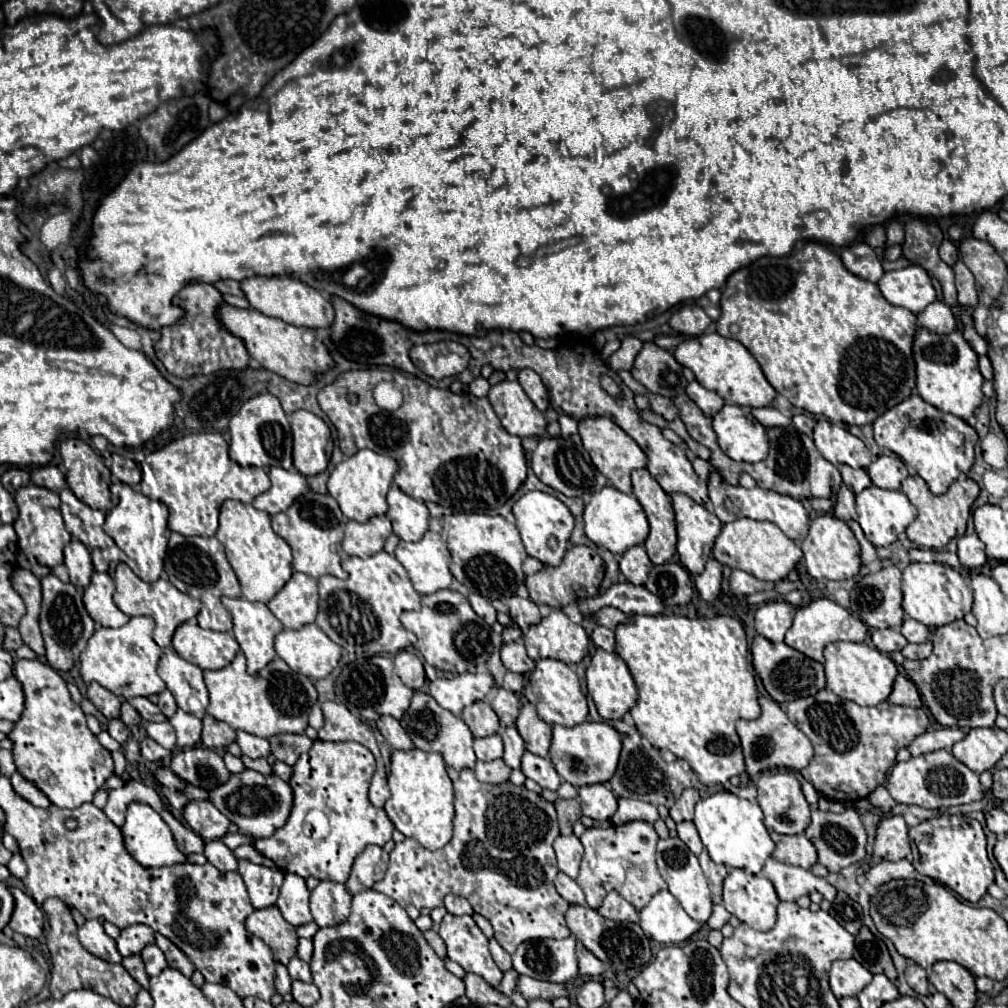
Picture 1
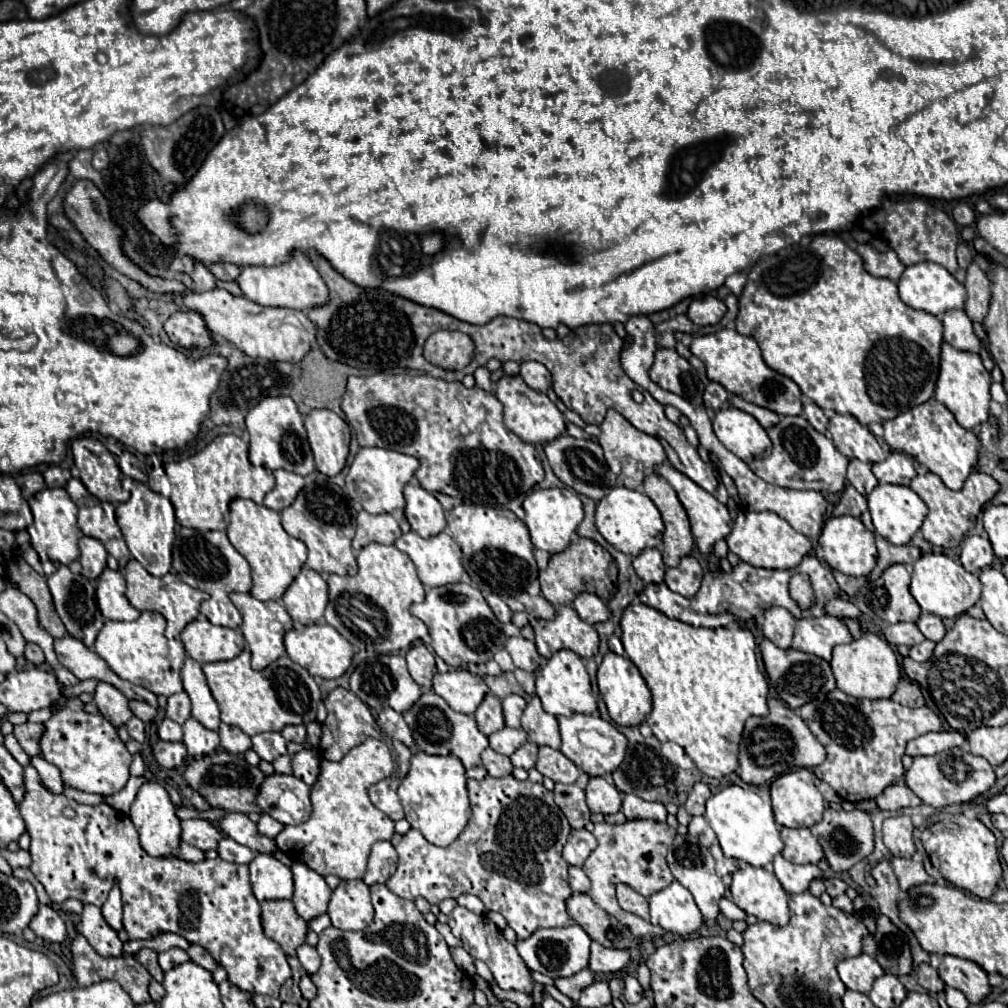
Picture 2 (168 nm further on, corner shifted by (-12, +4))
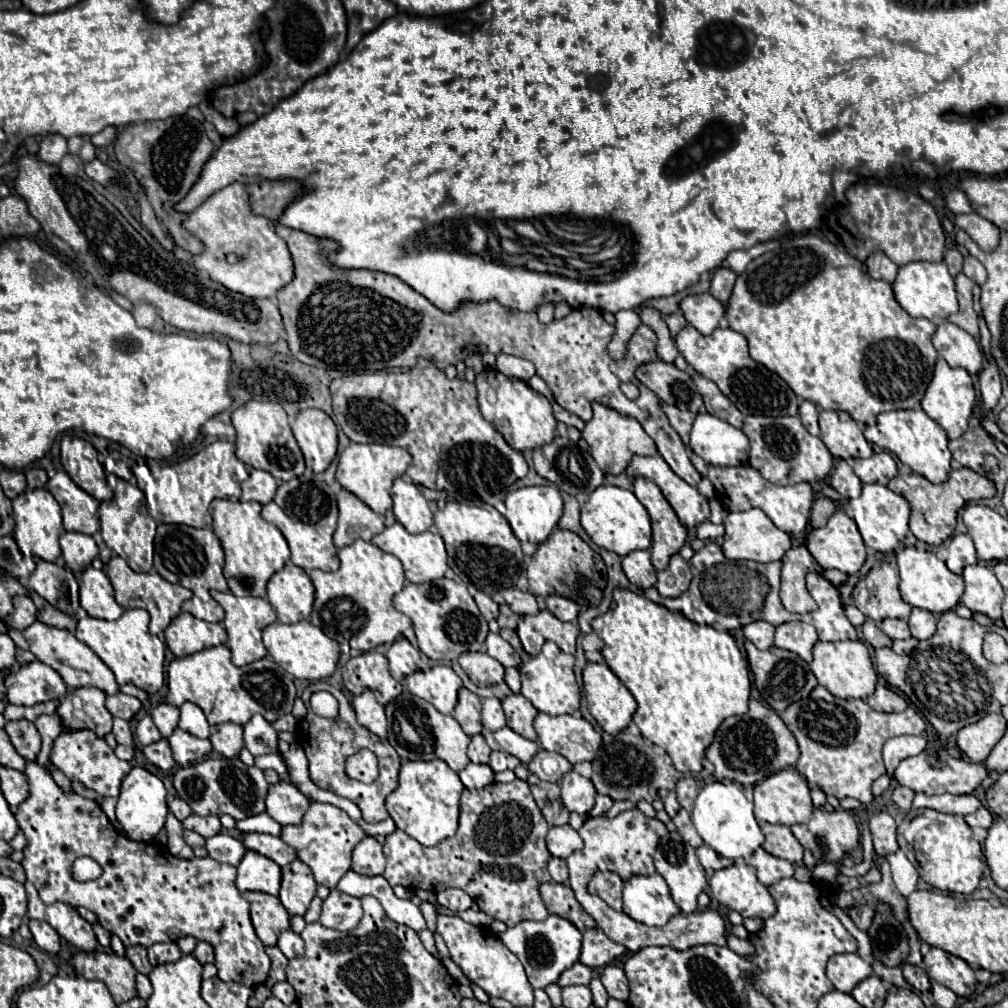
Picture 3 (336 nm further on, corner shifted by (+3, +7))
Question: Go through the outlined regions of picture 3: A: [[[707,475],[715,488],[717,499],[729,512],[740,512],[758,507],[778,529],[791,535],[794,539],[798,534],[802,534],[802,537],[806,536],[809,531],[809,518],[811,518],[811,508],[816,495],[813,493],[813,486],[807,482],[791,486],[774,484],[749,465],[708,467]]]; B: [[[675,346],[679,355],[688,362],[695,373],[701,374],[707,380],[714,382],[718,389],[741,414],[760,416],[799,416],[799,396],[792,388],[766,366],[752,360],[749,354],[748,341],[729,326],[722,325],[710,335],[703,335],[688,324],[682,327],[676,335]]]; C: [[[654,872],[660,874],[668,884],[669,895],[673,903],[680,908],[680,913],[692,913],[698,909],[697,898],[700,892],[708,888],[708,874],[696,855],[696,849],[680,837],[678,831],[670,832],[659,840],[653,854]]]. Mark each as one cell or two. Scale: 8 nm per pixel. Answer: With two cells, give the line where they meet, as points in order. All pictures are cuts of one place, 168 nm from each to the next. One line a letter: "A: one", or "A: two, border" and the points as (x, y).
A: one
B: one
C: one

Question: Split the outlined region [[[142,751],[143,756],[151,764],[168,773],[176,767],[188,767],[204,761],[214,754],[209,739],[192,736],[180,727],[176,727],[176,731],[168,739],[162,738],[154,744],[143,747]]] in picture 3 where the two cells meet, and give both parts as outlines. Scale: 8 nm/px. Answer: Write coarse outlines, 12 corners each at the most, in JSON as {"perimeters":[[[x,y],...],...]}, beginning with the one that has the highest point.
{"perimeters":[[[180,727],[167,740],[177,768],[214,754],[209,739]],[[167,739],[142,748],[151,764],[170,773],[177,767]]]}

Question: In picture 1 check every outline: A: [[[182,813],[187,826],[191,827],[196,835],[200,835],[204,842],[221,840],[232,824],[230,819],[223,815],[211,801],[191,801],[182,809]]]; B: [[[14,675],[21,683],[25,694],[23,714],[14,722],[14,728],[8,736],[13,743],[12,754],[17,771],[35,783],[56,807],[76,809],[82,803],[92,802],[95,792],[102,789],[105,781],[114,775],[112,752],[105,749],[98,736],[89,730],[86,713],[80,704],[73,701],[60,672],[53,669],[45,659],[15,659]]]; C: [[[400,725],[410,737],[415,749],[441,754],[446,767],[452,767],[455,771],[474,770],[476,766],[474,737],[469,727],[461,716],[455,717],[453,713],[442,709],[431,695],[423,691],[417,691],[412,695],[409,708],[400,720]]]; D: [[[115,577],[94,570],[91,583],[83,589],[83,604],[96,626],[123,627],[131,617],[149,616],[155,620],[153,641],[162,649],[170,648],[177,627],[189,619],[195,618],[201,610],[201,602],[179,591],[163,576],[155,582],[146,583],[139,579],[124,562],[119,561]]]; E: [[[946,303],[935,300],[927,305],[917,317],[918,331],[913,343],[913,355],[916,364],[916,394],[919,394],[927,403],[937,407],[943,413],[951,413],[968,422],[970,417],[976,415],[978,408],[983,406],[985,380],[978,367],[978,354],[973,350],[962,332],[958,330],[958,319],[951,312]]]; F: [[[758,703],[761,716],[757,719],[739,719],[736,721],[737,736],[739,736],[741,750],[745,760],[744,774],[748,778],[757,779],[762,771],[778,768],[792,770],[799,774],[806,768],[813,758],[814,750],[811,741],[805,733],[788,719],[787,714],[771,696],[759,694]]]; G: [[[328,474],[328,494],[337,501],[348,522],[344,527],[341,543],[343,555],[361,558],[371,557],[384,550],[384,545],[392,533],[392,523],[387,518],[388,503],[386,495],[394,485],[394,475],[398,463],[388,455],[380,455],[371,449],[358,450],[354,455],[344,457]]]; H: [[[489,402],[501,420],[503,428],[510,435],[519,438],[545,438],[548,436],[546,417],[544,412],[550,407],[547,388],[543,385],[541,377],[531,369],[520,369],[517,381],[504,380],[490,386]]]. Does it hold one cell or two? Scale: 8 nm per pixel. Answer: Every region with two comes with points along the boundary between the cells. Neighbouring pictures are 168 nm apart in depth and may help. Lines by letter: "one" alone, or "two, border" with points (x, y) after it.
A: one
B: one
C: one
D: two, border (114, 578), (115, 587), (112, 601), (129, 618)
E: two, border (919, 327), (926, 328), (936, 334), (948, 334), (952, 330), (957, 330)
F: one
G: two, border (385, 514), (376, 514), (362, 522), (348, 520)
H: two, border (517, 381), (526, 396), (543, 412)

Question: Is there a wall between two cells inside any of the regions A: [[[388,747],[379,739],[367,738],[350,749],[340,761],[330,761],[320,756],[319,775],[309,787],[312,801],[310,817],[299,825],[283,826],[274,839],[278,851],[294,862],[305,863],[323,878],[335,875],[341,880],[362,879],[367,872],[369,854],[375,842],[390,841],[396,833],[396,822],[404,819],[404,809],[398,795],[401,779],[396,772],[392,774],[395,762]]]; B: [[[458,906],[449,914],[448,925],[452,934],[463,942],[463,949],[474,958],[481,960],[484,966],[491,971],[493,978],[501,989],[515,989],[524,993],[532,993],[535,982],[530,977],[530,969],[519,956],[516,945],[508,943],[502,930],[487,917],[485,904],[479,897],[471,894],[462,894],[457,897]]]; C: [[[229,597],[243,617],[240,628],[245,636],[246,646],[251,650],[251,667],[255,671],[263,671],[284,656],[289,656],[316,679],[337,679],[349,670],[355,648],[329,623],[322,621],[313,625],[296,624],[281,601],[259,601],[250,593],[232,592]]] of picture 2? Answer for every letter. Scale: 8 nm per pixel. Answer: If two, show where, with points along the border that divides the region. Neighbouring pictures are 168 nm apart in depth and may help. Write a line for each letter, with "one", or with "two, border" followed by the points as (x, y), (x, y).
A: two, border (391, 775), (377, 781), (369, 789), (368, 796), (380, 810), (385, 812), (395, 822)
B: two, border (458, 906), (464, 906), (479, 914), (485, 914)
C: two, border (295, 623), (283, 636), (286, 655)

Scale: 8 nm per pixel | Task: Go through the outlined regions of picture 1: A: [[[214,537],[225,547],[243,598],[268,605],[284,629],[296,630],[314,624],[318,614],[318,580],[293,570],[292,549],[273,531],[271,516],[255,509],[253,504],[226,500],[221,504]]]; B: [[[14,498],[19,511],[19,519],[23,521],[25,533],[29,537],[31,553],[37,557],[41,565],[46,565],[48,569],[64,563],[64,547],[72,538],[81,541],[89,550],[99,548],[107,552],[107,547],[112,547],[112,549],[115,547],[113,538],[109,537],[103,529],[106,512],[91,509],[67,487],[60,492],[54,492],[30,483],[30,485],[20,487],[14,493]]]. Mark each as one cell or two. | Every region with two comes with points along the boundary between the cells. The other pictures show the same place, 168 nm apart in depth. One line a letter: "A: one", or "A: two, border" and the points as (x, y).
A: two, border (294, 571), (277, 592), (265, 603)
B: two, border (58, 492), (59, 510), (65, 528), (72, 537)

